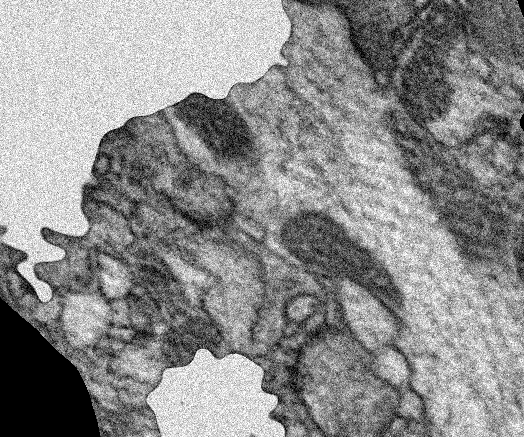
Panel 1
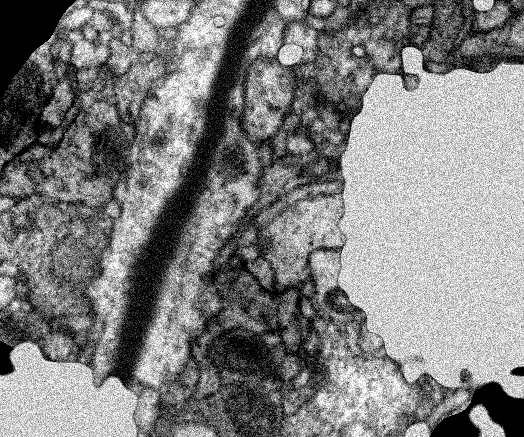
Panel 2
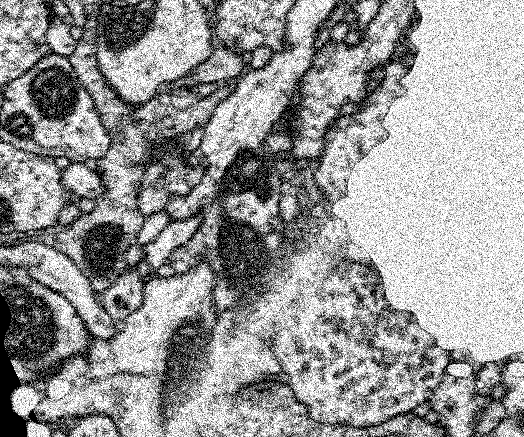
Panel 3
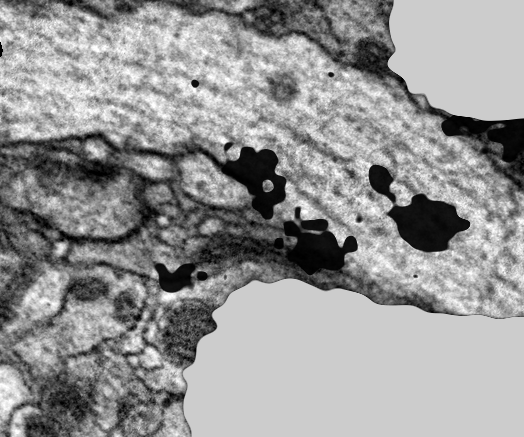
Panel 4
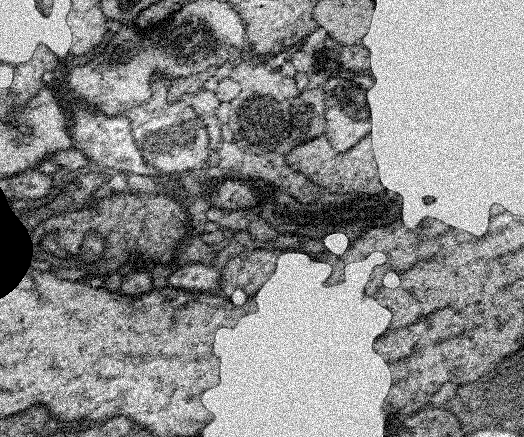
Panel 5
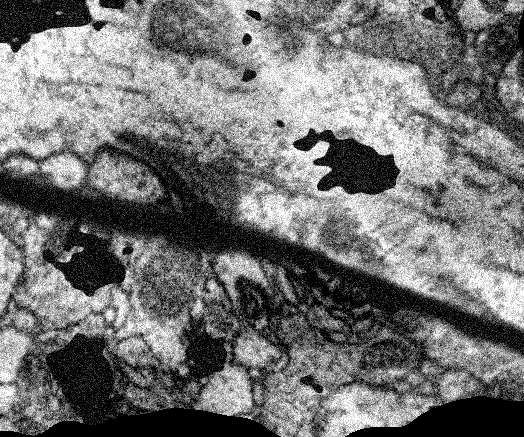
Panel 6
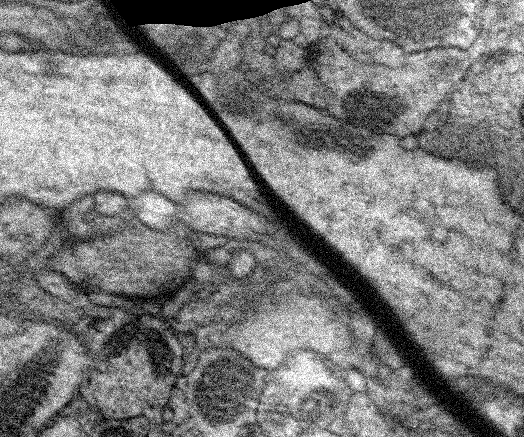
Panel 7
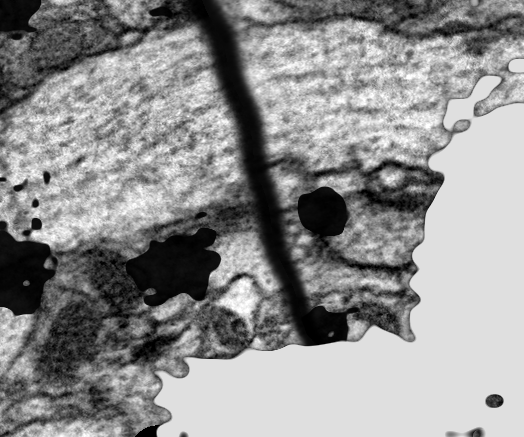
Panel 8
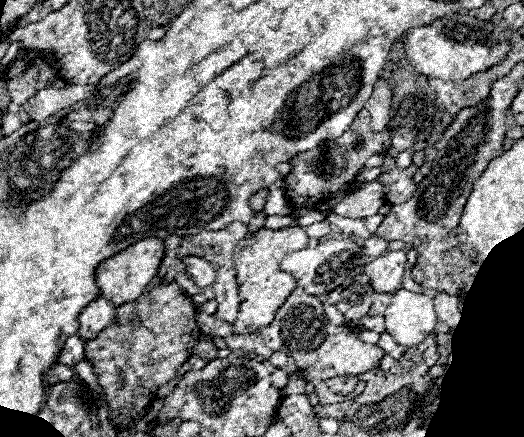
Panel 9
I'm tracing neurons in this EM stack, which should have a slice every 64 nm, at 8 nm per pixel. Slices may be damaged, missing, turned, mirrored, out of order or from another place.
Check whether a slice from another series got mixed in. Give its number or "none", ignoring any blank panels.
3

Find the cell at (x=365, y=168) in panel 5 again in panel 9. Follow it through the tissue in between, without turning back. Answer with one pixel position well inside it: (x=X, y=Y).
(x=264, y=286)

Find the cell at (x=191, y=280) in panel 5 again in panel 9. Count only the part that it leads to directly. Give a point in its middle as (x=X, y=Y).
(x=97, y=315)

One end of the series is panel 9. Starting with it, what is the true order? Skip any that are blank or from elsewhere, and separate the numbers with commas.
9, 1, 6, 7, 2, 8, 4, 5

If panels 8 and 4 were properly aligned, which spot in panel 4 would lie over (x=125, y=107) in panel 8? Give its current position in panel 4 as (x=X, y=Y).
(x=405, y=163)

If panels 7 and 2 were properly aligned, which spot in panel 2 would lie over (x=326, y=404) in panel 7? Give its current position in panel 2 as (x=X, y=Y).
(x=342, y=304)

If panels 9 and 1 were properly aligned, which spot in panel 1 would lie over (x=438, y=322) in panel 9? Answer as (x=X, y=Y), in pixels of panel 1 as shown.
(x=58, y=320)

